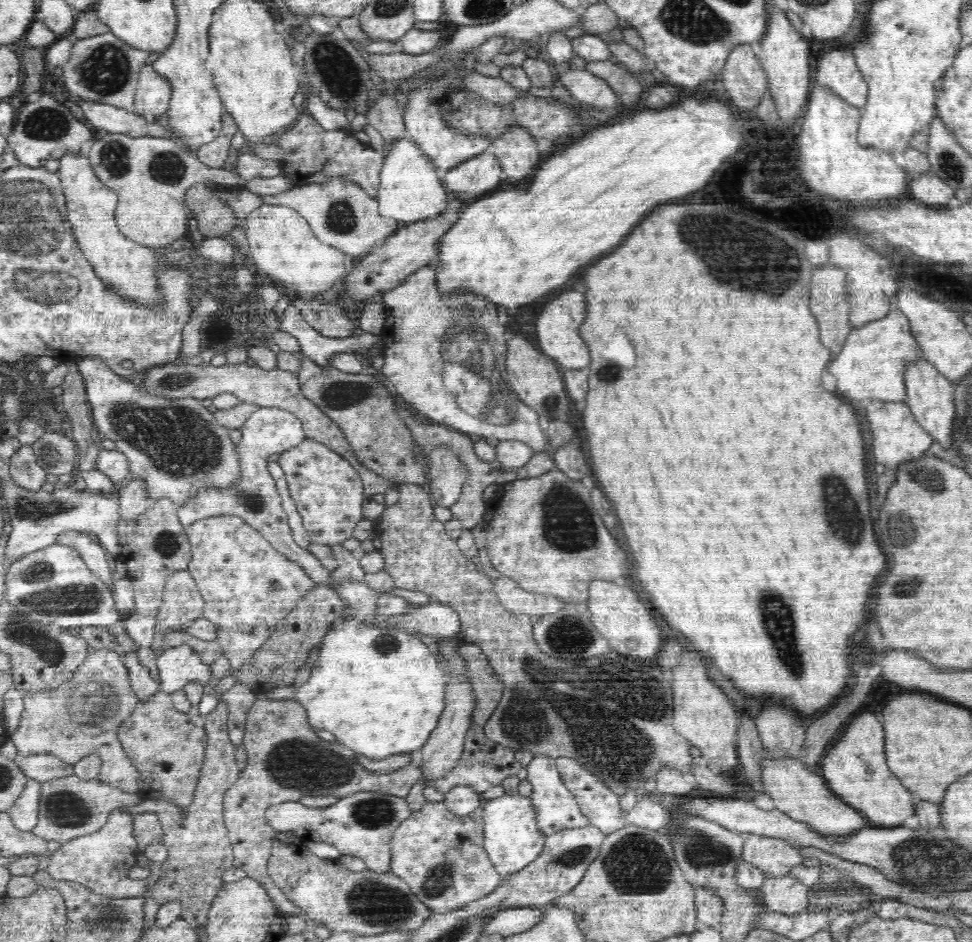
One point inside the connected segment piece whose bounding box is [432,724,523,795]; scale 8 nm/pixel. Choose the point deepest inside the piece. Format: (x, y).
(483, 764)

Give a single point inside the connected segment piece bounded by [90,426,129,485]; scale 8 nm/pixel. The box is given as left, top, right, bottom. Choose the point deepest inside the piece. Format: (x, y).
(113, 463)

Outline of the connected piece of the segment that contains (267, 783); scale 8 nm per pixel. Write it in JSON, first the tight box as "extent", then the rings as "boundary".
{"extent":[223,694,422,917],"boundary":[[[262,694],[255,695],[254,704],[247,714],[243,744],[246,747],[248,764],[239,774],[237,782],[225,793],[223,800],[223,820],[233,846],[233,866],[241,868],[246,872],[247,877],[260,882],[262,887],[266,888],[268,895],[274,901],[281,915],[284,917],[290,915],[304,916],[303,910],[300,910],[286,897],[286,894],[282,893],[282,889],[274,885],[274,881],[271,880],[267,871],[273,842],[277,840],[277,831],[267,824],[266,810],[276,804],[283,804],[288,801],[296,802],[303,796],[332,795],[341,799],[358,792],[380,791],[383,794],[405,798],[412,786],[421,778],[422,771],[420,771],[420,766],[416,763],[382,774],[375,774],[370,770],[366,770],[364,766],[358,763],[357,754],[354,754],[350,748],[346,748],[342,744],[326,742],[317,735],[316,729],[308,722],[306,709],[300,702],[294,699],[268,699],[266,695]]]}

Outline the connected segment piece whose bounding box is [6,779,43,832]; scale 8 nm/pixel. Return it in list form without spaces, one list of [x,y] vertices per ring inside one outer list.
[[[29,779],[20,797],[6,812],[18,830],[28,832],[37,826],[42,786],[42,783]]]

